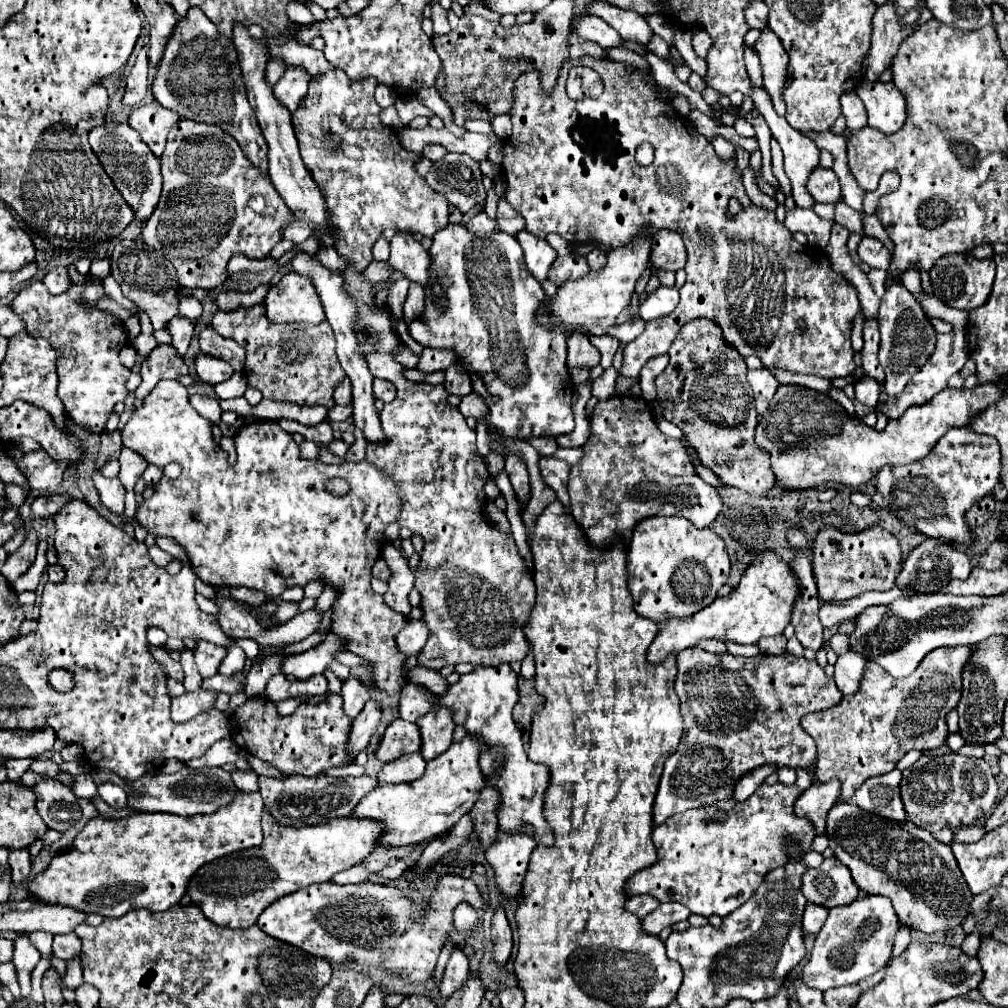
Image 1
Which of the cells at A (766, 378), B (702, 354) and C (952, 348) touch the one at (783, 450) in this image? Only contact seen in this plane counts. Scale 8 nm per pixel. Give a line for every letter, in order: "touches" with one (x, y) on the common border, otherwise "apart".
A: touches (770, 401)
B: touches (766, 452)
C: touches (933, 396)

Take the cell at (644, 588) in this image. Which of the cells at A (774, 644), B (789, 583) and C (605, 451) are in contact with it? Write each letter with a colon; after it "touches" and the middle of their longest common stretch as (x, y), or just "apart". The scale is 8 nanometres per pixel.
A: apart
B: touches (689, 614)
C: touches (668, 516)

